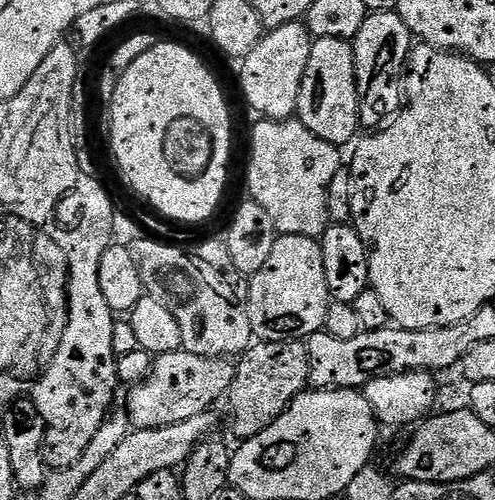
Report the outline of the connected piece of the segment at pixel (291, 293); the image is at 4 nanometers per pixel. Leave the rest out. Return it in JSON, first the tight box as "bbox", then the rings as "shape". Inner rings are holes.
{"bbox":[248,234,332,341],"shape":[[[281,234],[272,247],[272,255],[248,284],[248,319],[258,341],[300,341],[314,333],[323,332],[326,323],[326,308],[332,300],[324,279],[324,255],[322,246],[313,237]]]}

